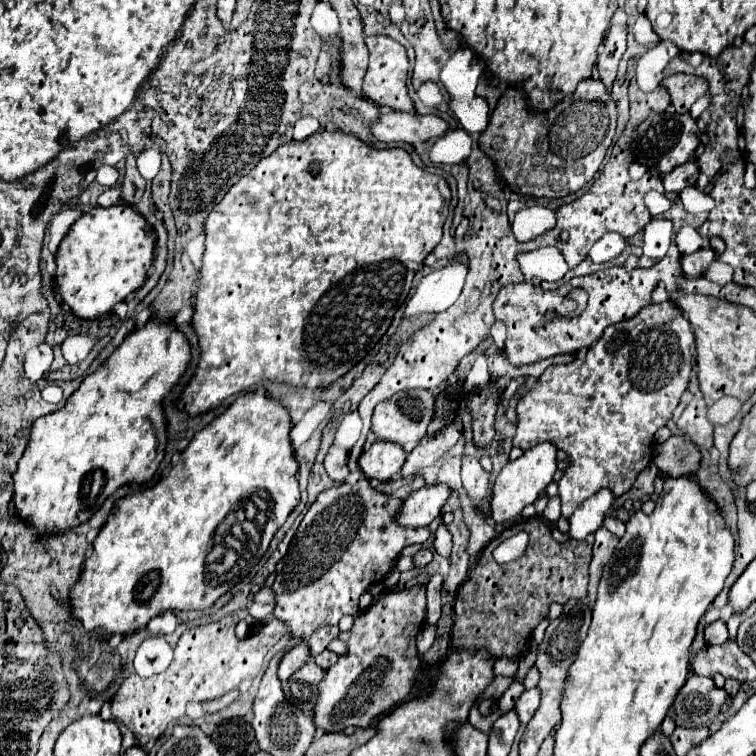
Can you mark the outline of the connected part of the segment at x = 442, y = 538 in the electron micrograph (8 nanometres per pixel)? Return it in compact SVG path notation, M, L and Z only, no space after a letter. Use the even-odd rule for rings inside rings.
M440 524L440 526L436 528L436 532L434 532L434 542L432 542L432 546L434 546L434 552L438 552L440 556L444 556L444 558L450 556L452 536L450 536L450 532L448 532L442 524Z

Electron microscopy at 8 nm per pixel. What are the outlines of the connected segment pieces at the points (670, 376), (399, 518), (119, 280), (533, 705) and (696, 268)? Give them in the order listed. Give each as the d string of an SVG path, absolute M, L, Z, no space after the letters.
M670 300L650 304L644 306L632 320L608 326L606 334L588 350L584 360L578 358L570 364L546 368L538 378L538 384L530 386L528 392L518 400L514 446L528 450L548 440L556 442L558 448L568 454L570 466L566 468L564 478L558 482L562 516L570 518L576 508L600 488L608 488L616 496L626 494L636 476L652 462L654 434L672 418L672 412L688 386L690 372L694 370L690 346L694 346L694 332L686 314Z
M446 484L436 486L424 486L416 492L412 492L400 512L396 514L396 524L402 528L422 528L428 526L434 518L440 516L442 506L446 504L450 496L450 488Z
M128 204L110 208L96 206L72 224L56 252L58 268L54 280L62 300L78 318L92 320L110 312L144 284L152 266L156 242L146 226L144 216L136 208L128 208Z
M538 686L522 692L522 696L518 698L518 702L514 706L516 712L518 712L518 716L520 716L520 722L522 724L528 724L530 722L530 718L534 716L538 704L540 704L540 688Z
M700 248L694 254L682 256L682 270L686 274L686 278L696 278L696 276L704 276L704 272L708 270L708 266L716 260L716 250L714 248Z

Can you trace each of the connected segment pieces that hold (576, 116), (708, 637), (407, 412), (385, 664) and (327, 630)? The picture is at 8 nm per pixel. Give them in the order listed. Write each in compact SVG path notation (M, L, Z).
M586 78L580 80L576 92L566 100L560 100L554 108L546 112L532 112L528 108L526 96L516 88L508 86L508 90L498 100L490 116L488 128L480 136L480 148L496 162L500 178L516 192L526 196L546 196L546 198L560 198L572 192L578 192L600 168L606 150L612 144L614 132L618 122L618 108L612 100L610 90L604 86L600 78Z
M716 620L716 622L708 624L704 630L704 640L706 640L706 644L724 644L728 640L726 622Z
M412 390L412 392L400 392L384 402L380 402L374 408L372 416L372 432L378 440L394 442L400 446L406 446L408 442L420 442L426 436L426 428L434 414L434 394L430 390Z
M426 586L386 590L368 610L358 614L352 630L338 636L348 646L348 654L340 656L318 684L320 696L314 708L314 724L326 732L338 732L348 726L366 728L378 716L388 714L394 706L404 702L420 666L416 636L424 620Z
M324 626L324 628L316 630L316 632L308 638L308 646L310 646L312 658L316 658L322 650L326 650L328 642L330 642L330 640L334 640L338 634L340 634L338 626Z

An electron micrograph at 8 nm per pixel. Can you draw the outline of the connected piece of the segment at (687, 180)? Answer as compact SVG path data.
M688 162L680 168L674 168L668 176L664 176L664 188L666 192L682 192L688 186L696 186L698 180L698 164Z

